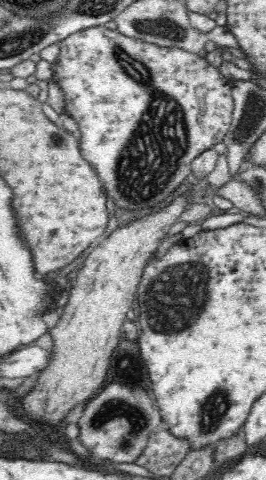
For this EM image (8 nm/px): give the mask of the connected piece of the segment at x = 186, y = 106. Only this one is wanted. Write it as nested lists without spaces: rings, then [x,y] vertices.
[[[105,26],[79,31],[58,45],[61,52],[53,63],[53,82],[63,92],[66,113],[81,127],[85,159],[101,171],[107,191],[121,207],[141,210],[164,201],[191,173],[192,161],[223,142],[229,131],[235,100],[233,83],[205,57],[127,38]]]

